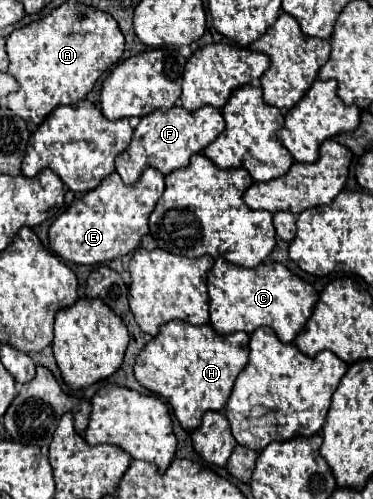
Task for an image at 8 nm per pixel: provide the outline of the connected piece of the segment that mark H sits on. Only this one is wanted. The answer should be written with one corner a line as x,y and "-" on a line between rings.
180,319
168,321
160,333
138,353
134,363
136,381
166,399
176,419
188,431
196,429
206,411
222,411
232,391
236,375
248,361
248,341
244,333
216,335
212,327
192,325

